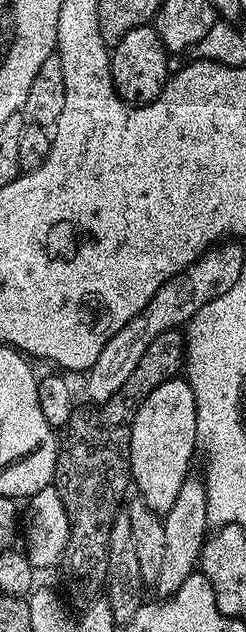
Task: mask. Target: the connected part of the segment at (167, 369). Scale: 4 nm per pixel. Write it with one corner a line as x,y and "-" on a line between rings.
180,331
164,332
147,346
143,358
139,358
139,366
131,373
131,378
123,382
123,386
105,404
78,407
63,429
57,450
57,465
53,475
52,486
57,489
59,498
67,512
70,524
70,540
63,550
59,563
61,580
65,583
64,591
67,600
74,609
84,610
91,607
95,601
102,599
103,589
109,578
109,543
111,542
111,526
117,513
122,511
125,491
131,488
131,473
129,471
129,455
131,454
131,430
135,414
139,406
163,382
174,379
182,371
185,363
185,336

